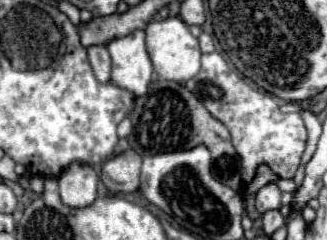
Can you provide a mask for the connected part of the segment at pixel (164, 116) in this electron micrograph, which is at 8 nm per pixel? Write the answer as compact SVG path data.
M169 80L151 82L147 94L135 98L131 120L133 120L133 132L129 136L129 146L137 154L149 156L149 154L161 154L173 150L189 150L199 144L205 144L211 150L213 162L217 162L215 176L221 178L221 182L225 182L233 190L241 188L241 180L237 180L239 156L231 144L229 130L225 128L225 124L213 118L207 112L207 108L183 84Z

